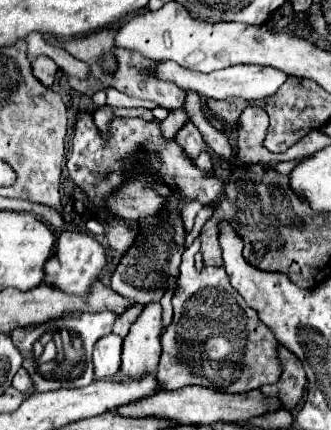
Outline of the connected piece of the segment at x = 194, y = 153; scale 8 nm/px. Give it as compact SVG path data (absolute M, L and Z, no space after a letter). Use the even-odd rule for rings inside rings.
M187 123L183 129L179 129L179 133L175 135L175 141L181 145L181 149L185 149L185 153L189 153L189 159L195 163L199 153L207 149L203 135L197 131L197 127L193 123Z

